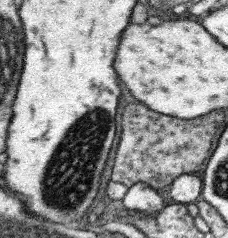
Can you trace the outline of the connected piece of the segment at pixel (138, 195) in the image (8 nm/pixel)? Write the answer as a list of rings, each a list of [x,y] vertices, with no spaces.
[[[139,182],[129,187],[129,191],[122,201],[126,209],[139,211],[148,217],[149,215],[158,215],[159,211],[167,208],[167,202],[163,196],[159,195],[156,188],[151,187],[145,182]]]

